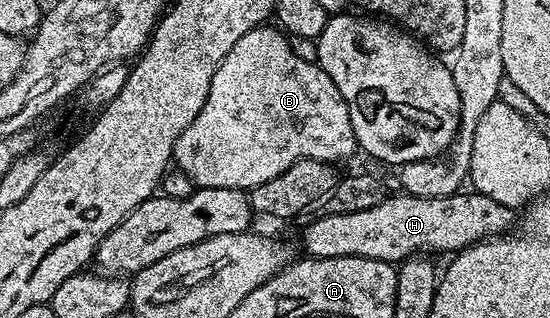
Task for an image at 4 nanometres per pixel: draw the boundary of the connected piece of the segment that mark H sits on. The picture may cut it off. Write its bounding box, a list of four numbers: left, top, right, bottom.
[303,192,517,264]

